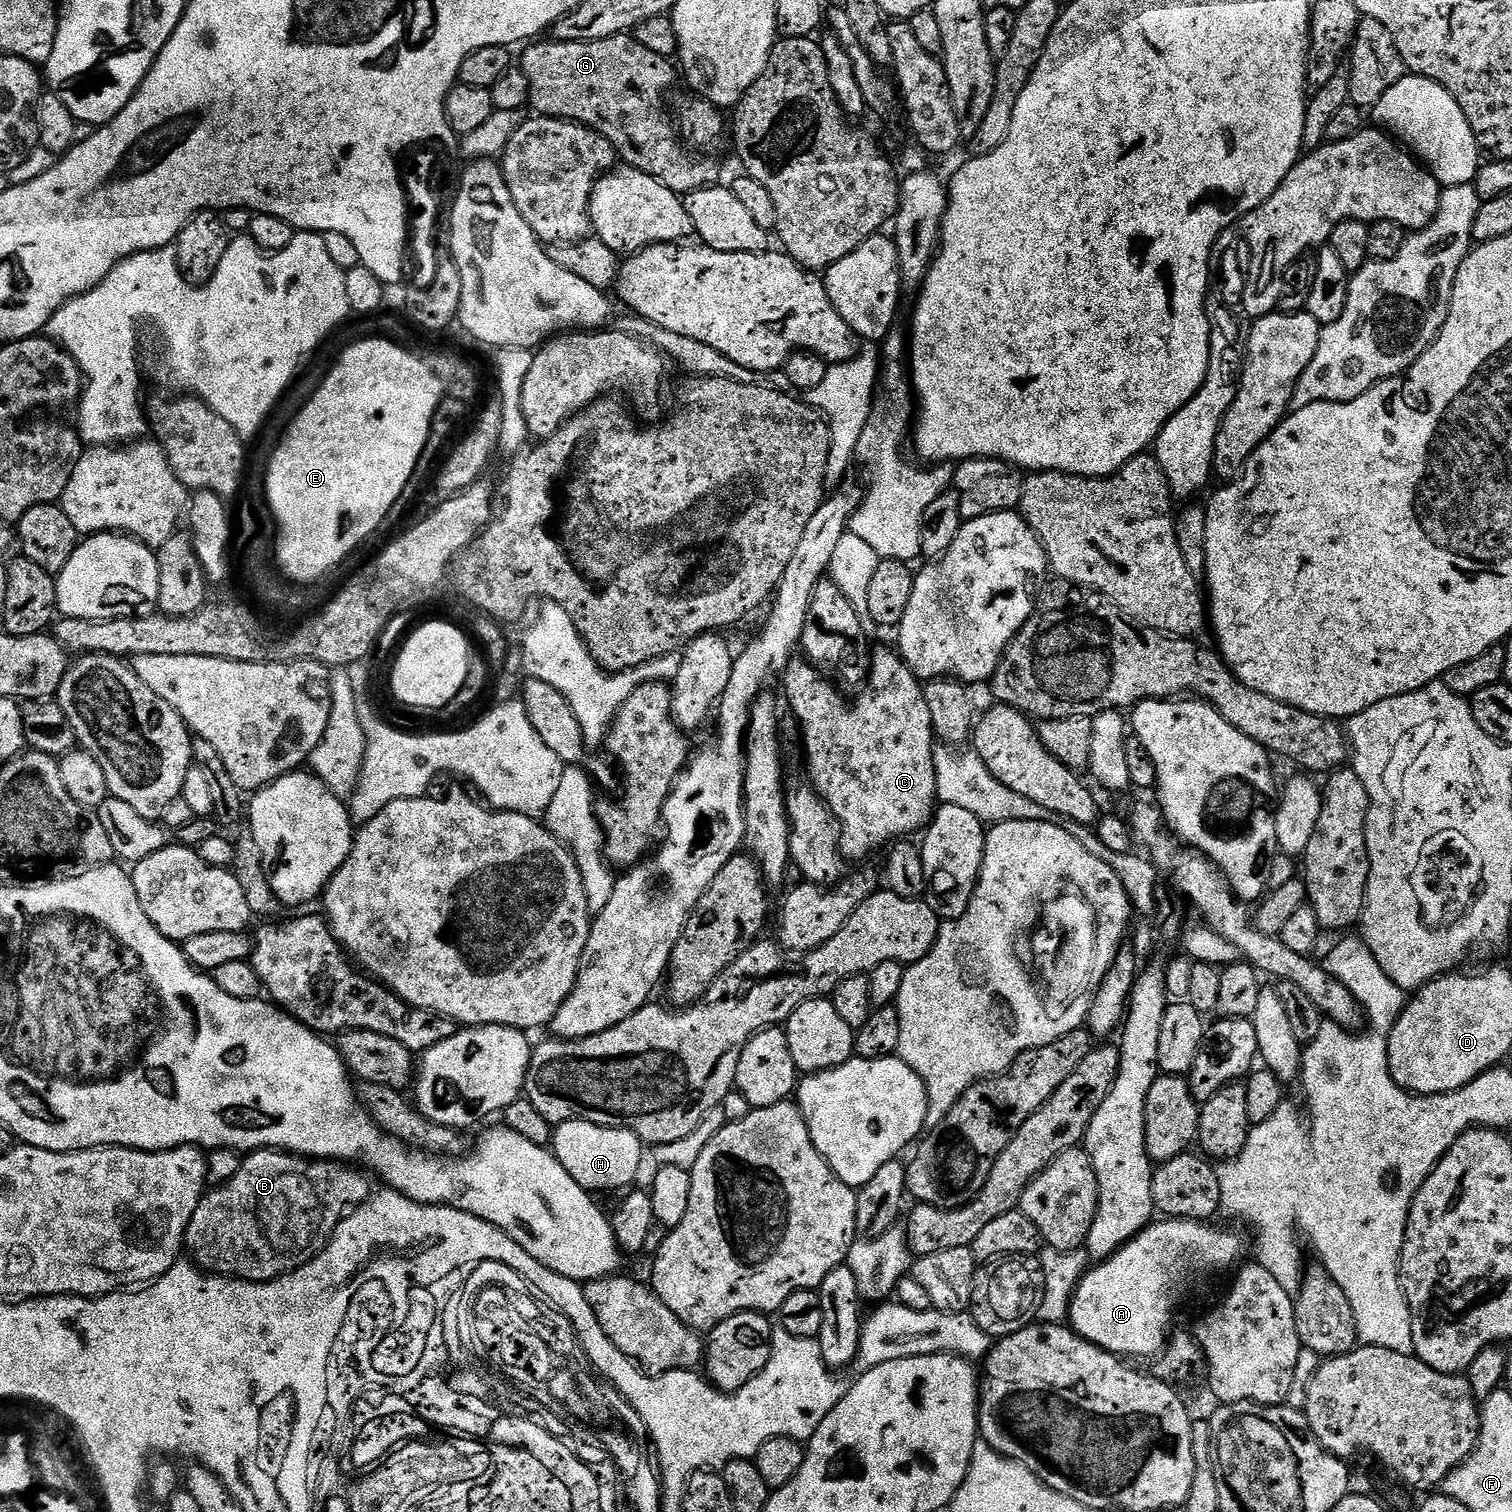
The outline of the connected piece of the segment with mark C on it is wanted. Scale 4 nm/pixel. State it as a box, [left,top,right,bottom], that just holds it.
[782,651,938,862]

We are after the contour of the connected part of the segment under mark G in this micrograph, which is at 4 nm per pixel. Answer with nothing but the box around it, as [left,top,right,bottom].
[518,34,720,194]

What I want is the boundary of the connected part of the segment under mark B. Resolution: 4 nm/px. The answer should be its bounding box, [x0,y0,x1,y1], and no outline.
[184,1148,373,1284]

